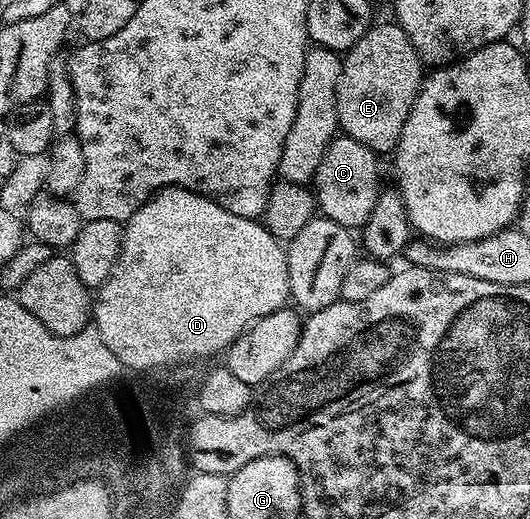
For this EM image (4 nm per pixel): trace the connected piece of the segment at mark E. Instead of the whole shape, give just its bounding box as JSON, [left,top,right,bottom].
[337,23,425,155]

